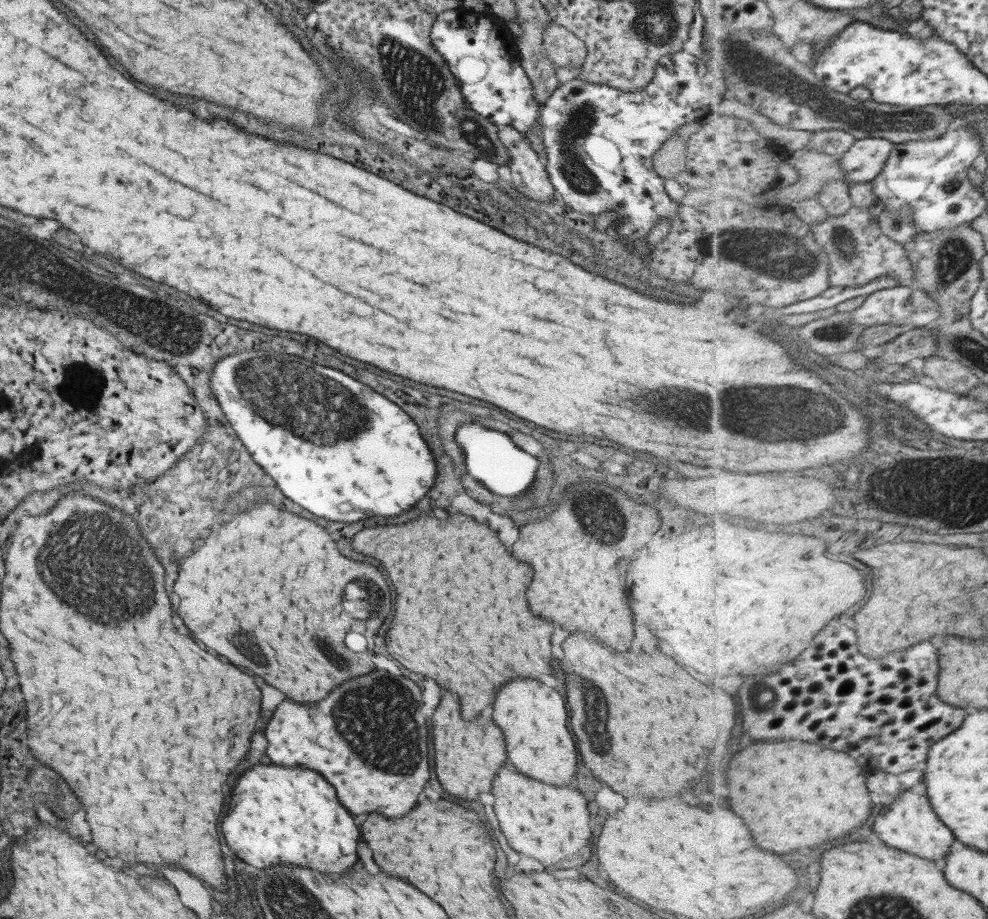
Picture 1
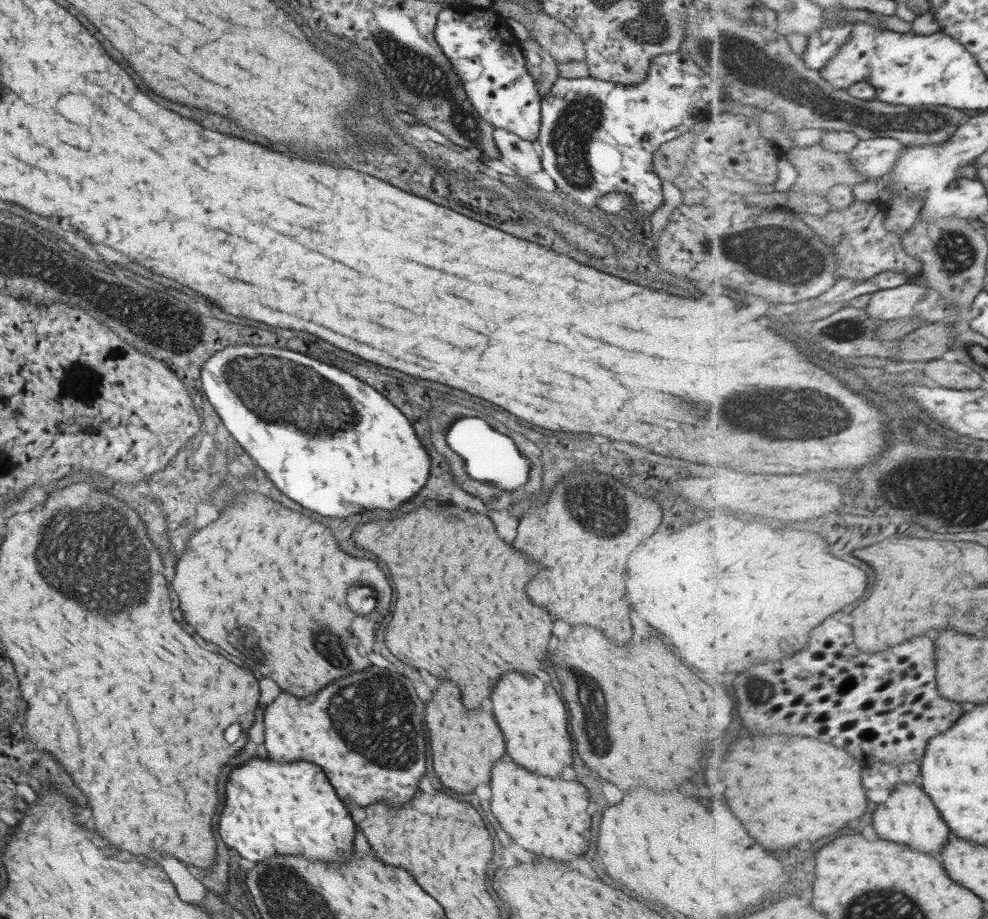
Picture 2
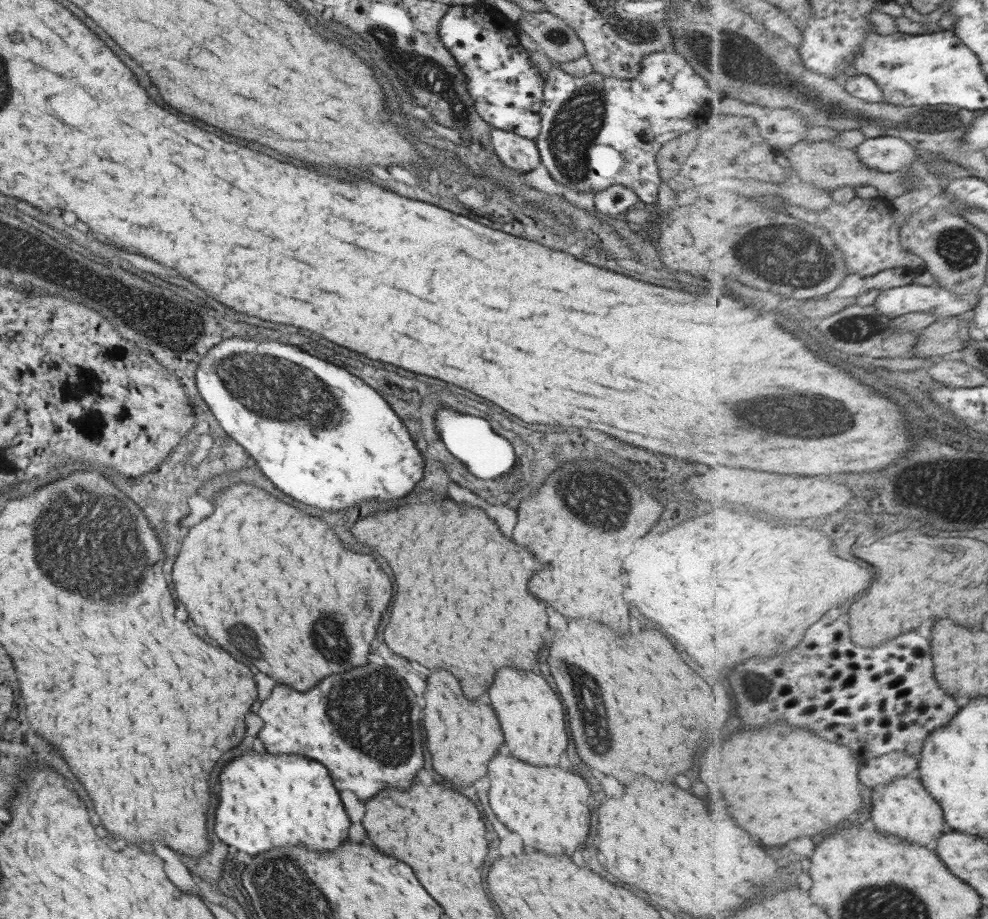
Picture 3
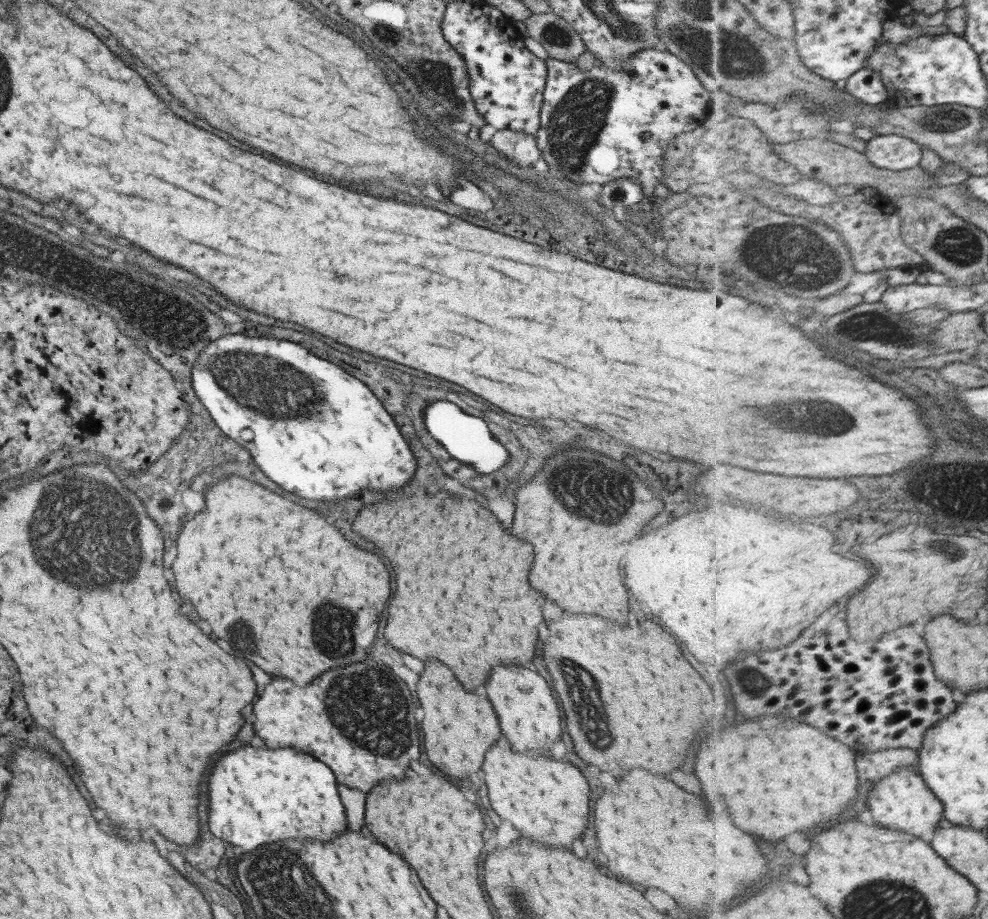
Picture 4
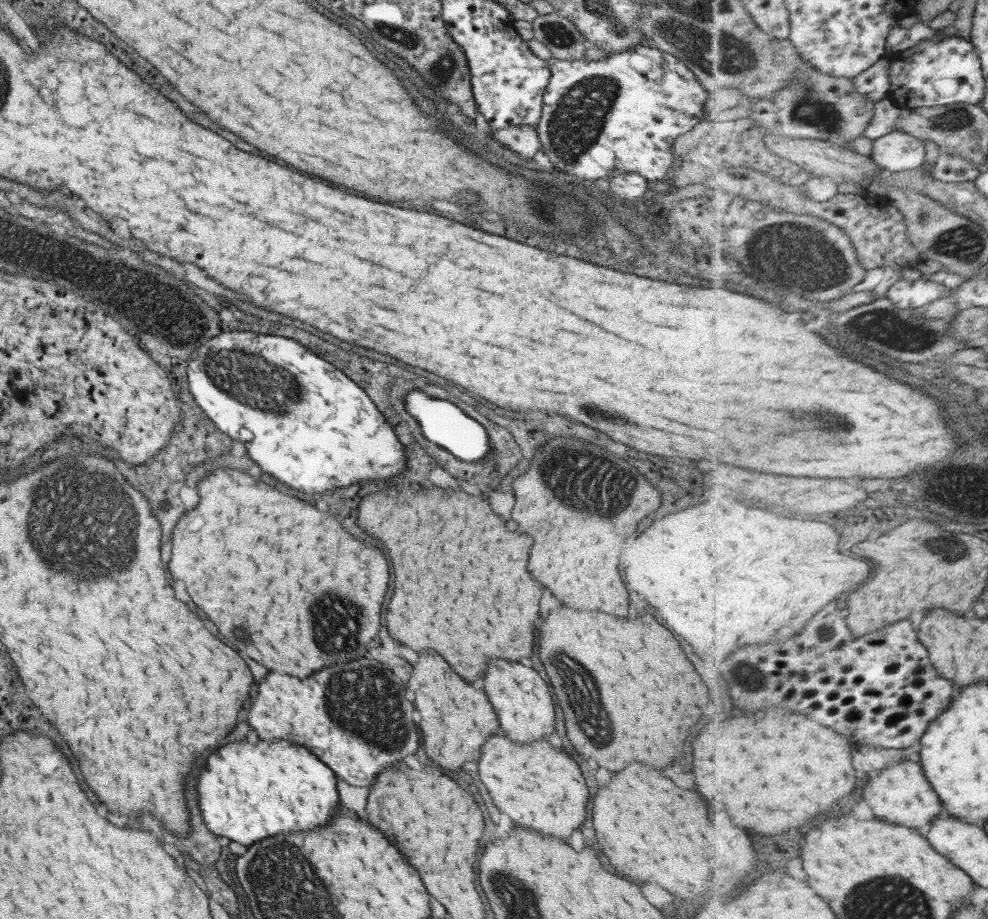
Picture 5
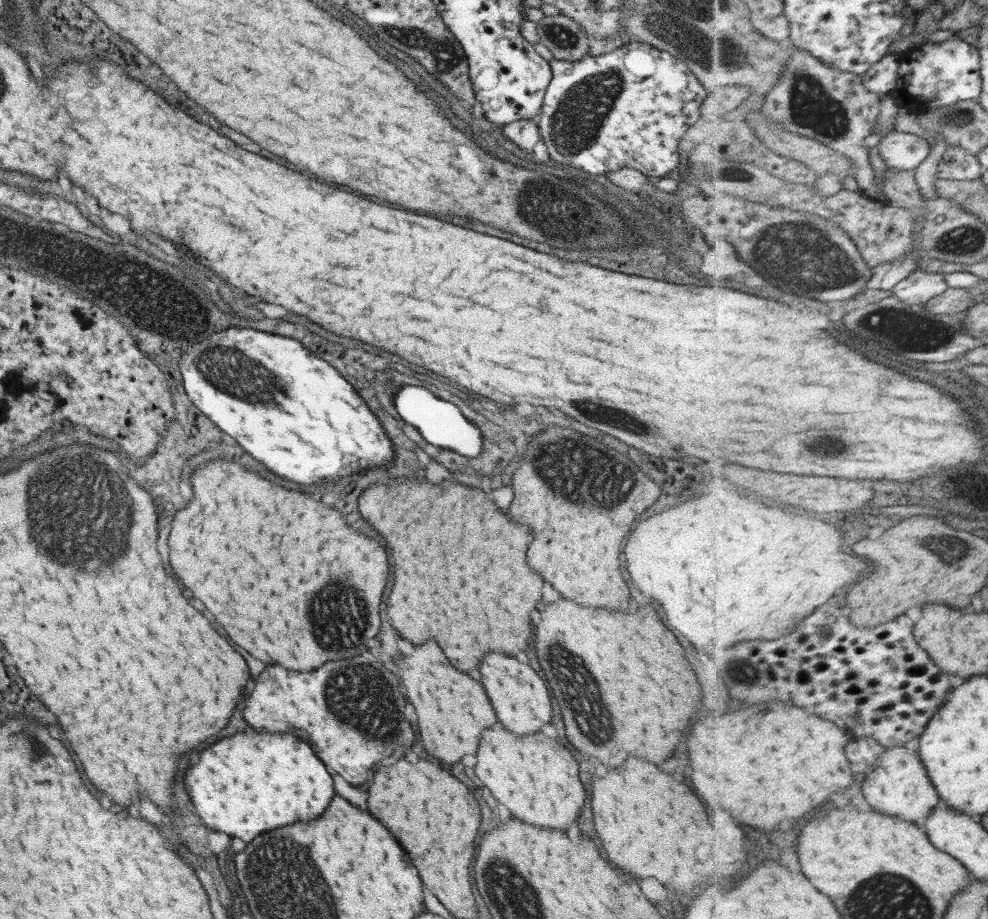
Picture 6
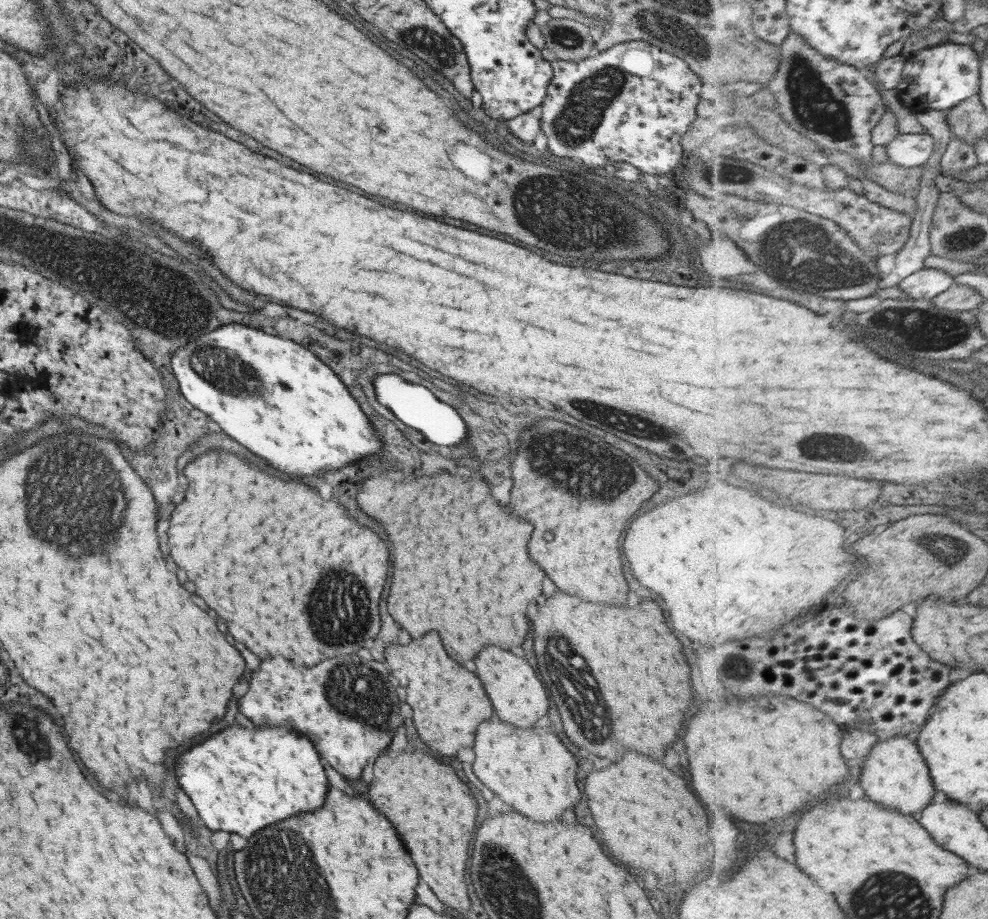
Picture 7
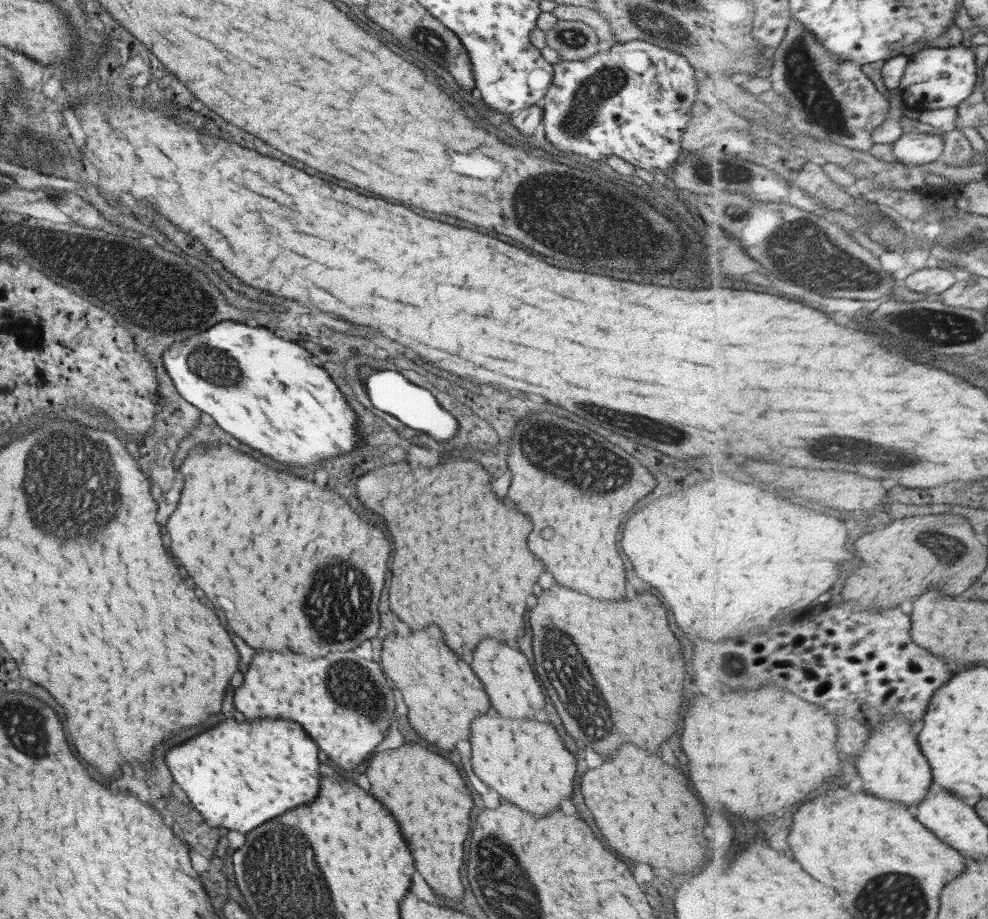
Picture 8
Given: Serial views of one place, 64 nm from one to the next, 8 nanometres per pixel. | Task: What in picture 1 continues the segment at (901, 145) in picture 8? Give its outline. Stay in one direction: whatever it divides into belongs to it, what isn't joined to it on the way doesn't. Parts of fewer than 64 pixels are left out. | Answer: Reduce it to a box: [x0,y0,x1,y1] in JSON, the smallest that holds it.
[840,137,897,182]

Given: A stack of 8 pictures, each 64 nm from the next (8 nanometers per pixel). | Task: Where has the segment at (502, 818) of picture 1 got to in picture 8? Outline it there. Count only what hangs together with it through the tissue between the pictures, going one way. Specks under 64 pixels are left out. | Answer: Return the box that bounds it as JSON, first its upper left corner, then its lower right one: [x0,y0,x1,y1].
[471,708,575,816]

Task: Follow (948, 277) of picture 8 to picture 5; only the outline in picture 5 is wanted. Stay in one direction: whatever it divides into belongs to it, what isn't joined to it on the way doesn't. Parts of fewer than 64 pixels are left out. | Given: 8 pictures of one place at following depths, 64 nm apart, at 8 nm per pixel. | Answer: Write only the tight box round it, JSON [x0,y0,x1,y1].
[886,277,947,308]

